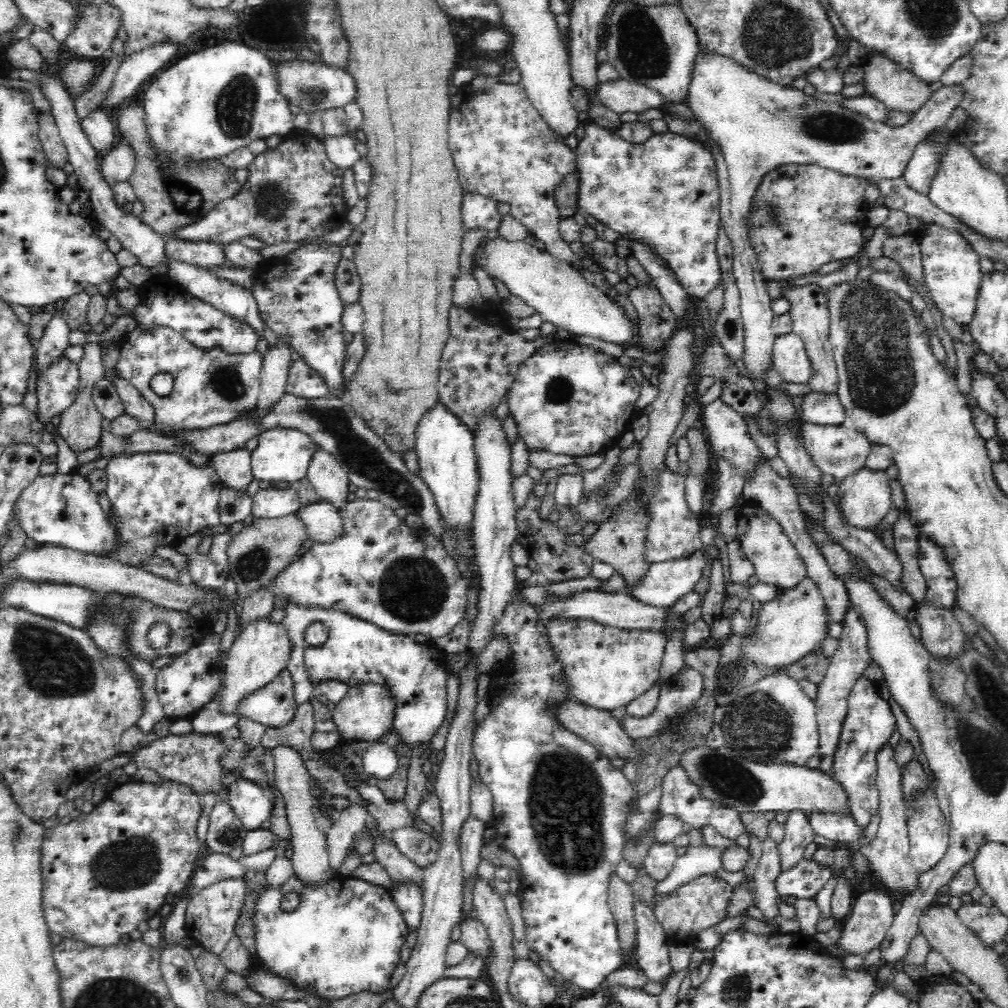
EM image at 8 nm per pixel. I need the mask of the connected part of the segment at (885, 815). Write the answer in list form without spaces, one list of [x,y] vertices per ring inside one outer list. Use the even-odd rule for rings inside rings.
[[[888,740],[882,744],[876,756],[877,787],[879,790],[880,823],[876,837],[859,852],[868,858],[869,868],[879,880],[876,883],[892,891],[896,898],[909,898],[918,888],[919,872],[909,857],[909,832],[902,803],[902,771],[895,759],[895,747]]]

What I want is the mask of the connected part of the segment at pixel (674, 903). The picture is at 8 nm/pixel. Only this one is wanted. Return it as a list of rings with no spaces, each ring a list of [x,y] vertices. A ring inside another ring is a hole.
[[[716,874],[702,875],[682,884],[674,892],[658,900],[654,911],[656,919],[666,932],[669,943],[674,940],[686,942],[692,940],[692,936],[696,936],[698,932],[723,920],[730,898],[732,898],[732,886],[728,886],[726,881],[718,878]]]

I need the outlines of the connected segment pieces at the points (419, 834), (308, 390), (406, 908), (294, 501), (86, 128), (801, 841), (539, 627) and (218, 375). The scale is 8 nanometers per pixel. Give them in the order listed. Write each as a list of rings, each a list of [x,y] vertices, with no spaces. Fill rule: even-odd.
[[[398,827],[392,832],[393,843],[410,861],[424,870],[434,864],[437,859],[440,844],[427,833],[412,827]]]
[[[298,359],[290,365],[285,392],[312,400],[326,396],[328,388],[318,371]]]
[[[393,883],[389,888],[390,896],[410,932],[420,929],[423,911],[423,894],[414,883]]]
[[[294,486],[288,490],[280,489],[259,489],[255,496],[252,496],[251,519],[258,518],[281,518],[282,516],[289,516],[296,514],[301,508],[301,502],[297,496],[297,491]]]
[[[102,110],[92,112],[90,116],[83,118],[82,130],[86,133],[90,145],[96,152],[111,149],[114,145],[114,132],[116,132],[114,117],[107,115]]]
[[[802,809],[793,810],[784,823],[782,842],[777,844],[780,855],[780,872],[793,869],[803,859],[806,846],[812,842],[815,834]]]
[[[512,600],[506,607],[499,622],[494,624],[493,634],[496,636],[498,634],[506,634],[508,640],[510,640],[511,648],[510,660],[505,660],[499,665],[500,674],[508,674],[508,682],[516,682],[516,684],[512,684],[508,696],[500,702],[500,706],[496,710],[492,710],[490,716],[482,724],[475,726],[476,734],[474,734],[473,738],[472,754],[476,754],[480,780],[488,786],[492,793],[493,814],[489,824],[495,829],[495,838],[500,839],[504,848],[512,852],[520,861],[523,870],[523,875],[520,879],[521,886],[517,895],[521,900],[521,915],[524,923],[526,923],[528,945],[534,952],[538,952],[541,960],[549,962],[550,966],[562,976],[564,981],[575,984],[582,991],[594,991],[595,989],[599,990],[604,980],[622,966],[624,957],[618,939],[619,927],[607,903],[607,890],[610,876],[615,872],[615,868],[622,858],[624,824],[626,824],[628,814],[632,811],[633,786],[621,771],[610,763],[609,757],[602,756],[601,752],[593,744],[586,742],[582,737],[562,728],[562,725],[554,719],[554,716],[550,715],[549,709],[551,707],[558,706],[558,704],[562,703],[562,700],[572,698],[572,695],[568,695],[566,688],[562,687],[562,666],[554,657],[554,648],[548,644],[544,622],[545,620],[538,620],[538,612],[528,601]]]
[[[166,326],[152,327],[142,331],[137,327],[125,339],[118,343],[120,357],[115,368],[124,380],[133,384],[155,410],[155,425],[163,434],[174,435],[181,431],[202,431],[218,424],[228,424],[246,408],[256,406],[260,394],[260,373],[262,359],[256,351],[249,353],[225,353],[220,348],[206,351],[194,347],[186,341],[182,333]],[[166,372],[173,376],[173,389],[170,394],[159,396],[150,387],[150,380],[155,374]]]

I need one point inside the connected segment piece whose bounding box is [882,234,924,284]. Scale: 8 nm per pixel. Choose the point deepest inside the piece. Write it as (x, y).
(905, 250)

